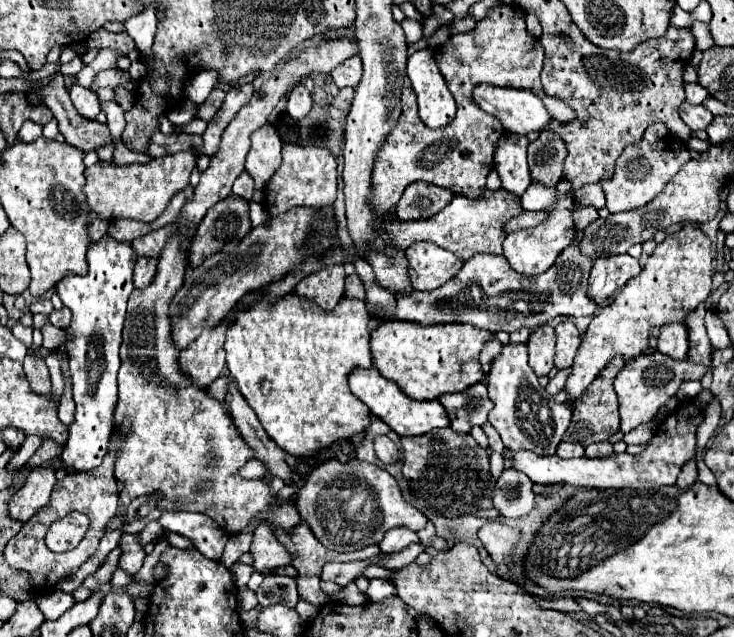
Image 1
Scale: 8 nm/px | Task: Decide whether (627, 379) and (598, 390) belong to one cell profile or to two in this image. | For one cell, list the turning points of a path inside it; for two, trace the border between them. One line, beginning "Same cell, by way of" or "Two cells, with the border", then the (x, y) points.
Two cells, with the border (620, 430), (619, 402), (617, 393), (614, 390), (614, 382), (619, 371), (625, 366), (626, 360)

